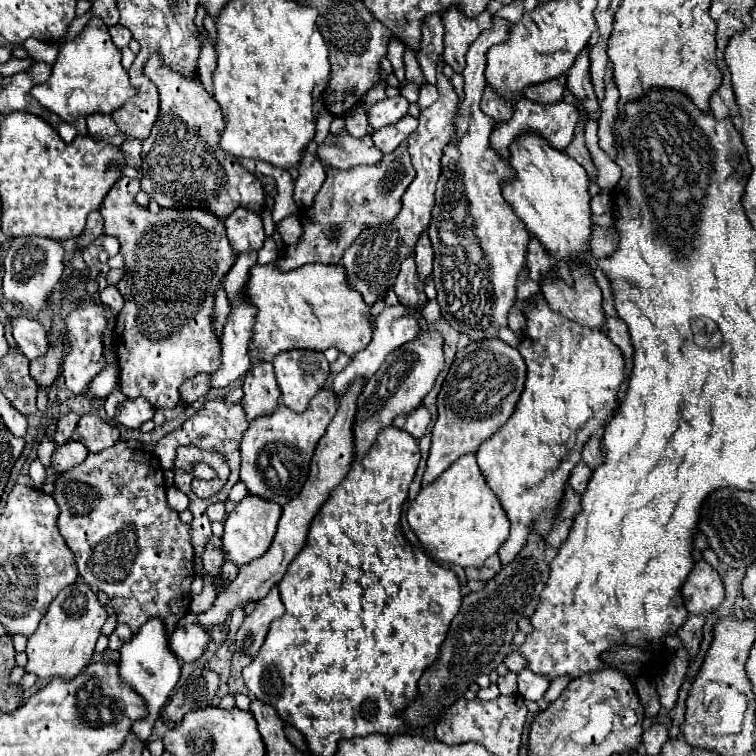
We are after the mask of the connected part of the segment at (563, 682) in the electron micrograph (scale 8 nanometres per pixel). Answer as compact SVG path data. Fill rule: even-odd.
M565 675L564 677L558 677L550 682L550 686L544 694L544 699L551 703L555 701L567 687L568 683L572 680L571 677Z

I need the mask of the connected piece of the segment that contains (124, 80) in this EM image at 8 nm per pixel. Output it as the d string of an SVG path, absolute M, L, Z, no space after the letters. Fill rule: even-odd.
M90 19L74 41L60 47L48 81L32 87L30 93L66 123L74 123L78 117L88 117L94 113L110 115L136 93L120 59L120 49L112 43L108 27L100 19Z

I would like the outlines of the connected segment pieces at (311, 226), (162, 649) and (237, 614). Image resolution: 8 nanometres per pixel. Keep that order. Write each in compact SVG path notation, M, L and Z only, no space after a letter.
M402 143L394 153L384 155L376 165L358 165L350 171L326 167L326 181L318 191L314 205L300 211L304 225L304 241L284 247L278 259L280 271L292 271L306 263L340 263L342 253L354 243L364 225L378 225L382 221L392 221L400 207L402 195L416 177L410 161L408 143Z
M150 619L128 643L124 643L124 647L120 649L118 669L120 669L120 679L128 683L144 699L146 715L132 725L132 731L136 733L140 741L146 743L152 735L160 707L166 705L172 689L176 687L180 679L180 661L168 649L168 633L164 631L164 625L160 619Z
M236 609L234 613L232 613L232 617L230 617L230 625L228 625L228 639L230 639L230 643L234 645L234 639L236 639L236 631L240 629L240 625L242 625L242 621L244 621L244 611L242 609Z

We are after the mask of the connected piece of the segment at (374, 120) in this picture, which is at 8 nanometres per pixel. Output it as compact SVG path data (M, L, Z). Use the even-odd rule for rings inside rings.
M398 95L398 97L386 97L384 101L378 101L372 109L370 109L370 115L368 115L368 121L374 129L380 129L380 127L386 127L386 125L392 125L396 121L400 121L406 111L408 111L408 101Z

